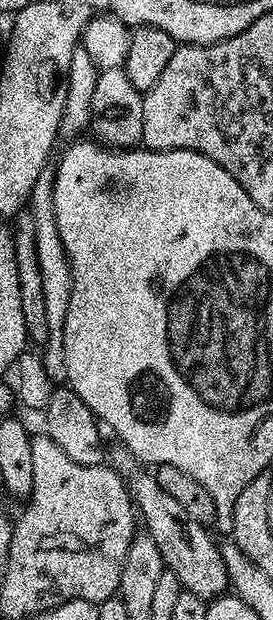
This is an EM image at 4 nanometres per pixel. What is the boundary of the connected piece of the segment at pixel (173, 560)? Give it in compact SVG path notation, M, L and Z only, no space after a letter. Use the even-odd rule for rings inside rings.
M118 441L112 444L112 447L106 448L106 462L120 475L131 492L138 518L142 526L143 523L147 526L144 527L146 534L151 535L157 549L161 549L164 568L177 573L177 581L181 581L184 591L197 593L197 597L208 601L219 598L228 590L229 582L225 561L219 552L220 546L211 540L212 532L204 524L193 521L193 517L185 513L184 507L178 501L173 501L173 496L165 493L161 485L157 485L154 474L145 469L126 445Z

